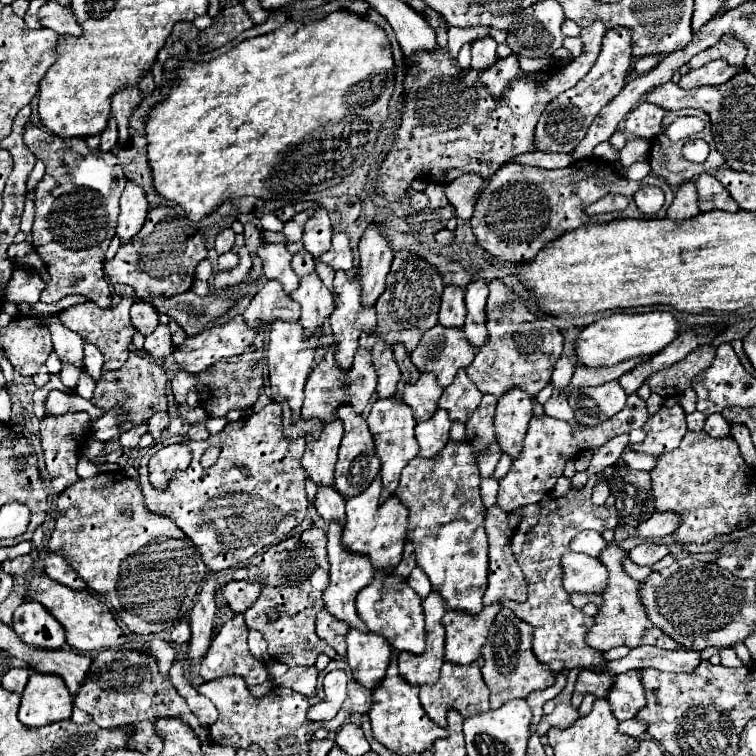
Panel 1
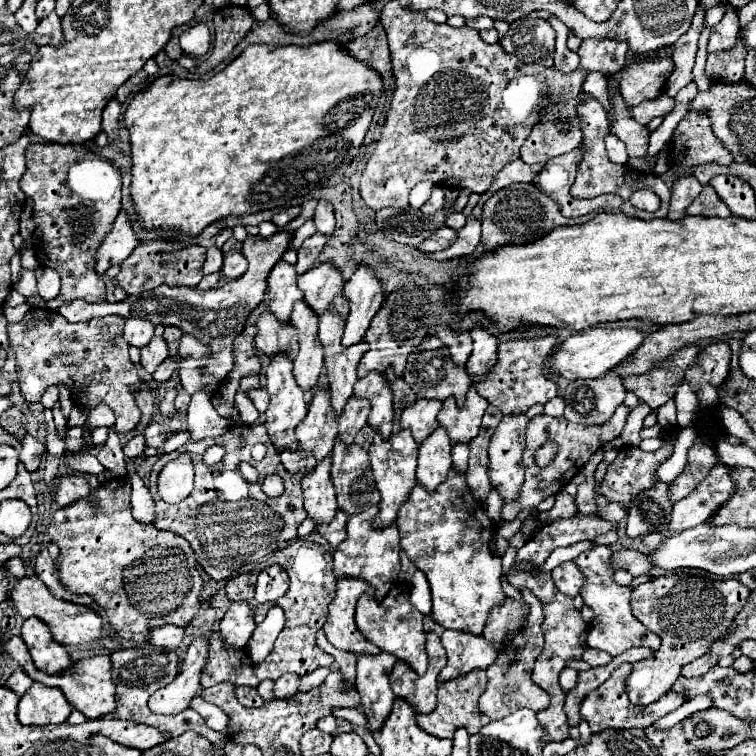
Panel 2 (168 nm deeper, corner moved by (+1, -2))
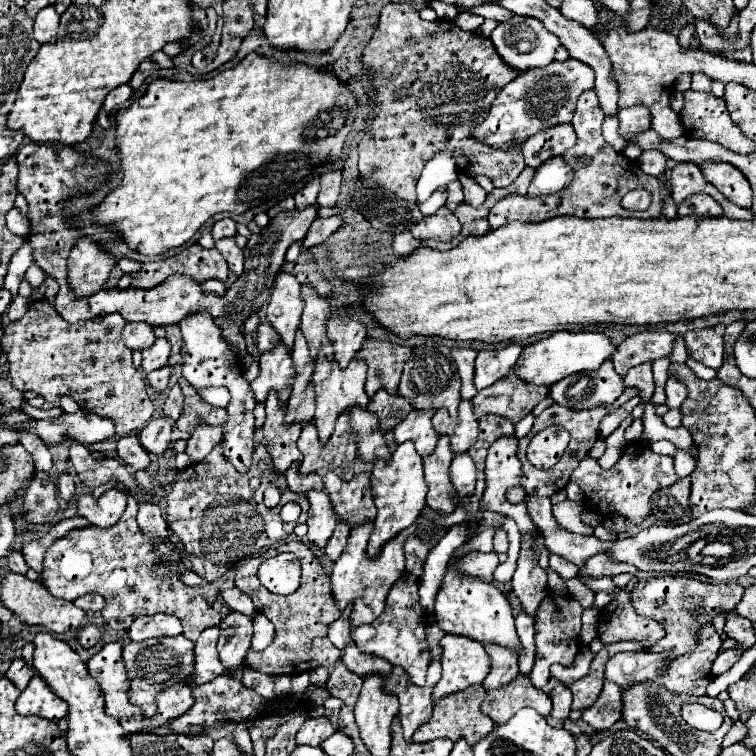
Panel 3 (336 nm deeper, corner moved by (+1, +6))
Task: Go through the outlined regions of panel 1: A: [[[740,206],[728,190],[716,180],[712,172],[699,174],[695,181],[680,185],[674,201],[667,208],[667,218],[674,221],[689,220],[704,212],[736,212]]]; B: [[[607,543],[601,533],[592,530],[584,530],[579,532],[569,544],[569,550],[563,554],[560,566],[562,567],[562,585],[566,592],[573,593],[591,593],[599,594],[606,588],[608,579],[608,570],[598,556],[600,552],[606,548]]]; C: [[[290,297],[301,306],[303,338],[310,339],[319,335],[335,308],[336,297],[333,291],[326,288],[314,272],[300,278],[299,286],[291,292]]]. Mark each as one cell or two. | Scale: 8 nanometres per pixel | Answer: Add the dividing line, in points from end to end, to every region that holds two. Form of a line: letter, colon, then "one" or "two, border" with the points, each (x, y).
A: two, border (695, 181), (697, 207), (701, 212)
B: two, border (569, 550), (583, 553), (597, 557)
C: one

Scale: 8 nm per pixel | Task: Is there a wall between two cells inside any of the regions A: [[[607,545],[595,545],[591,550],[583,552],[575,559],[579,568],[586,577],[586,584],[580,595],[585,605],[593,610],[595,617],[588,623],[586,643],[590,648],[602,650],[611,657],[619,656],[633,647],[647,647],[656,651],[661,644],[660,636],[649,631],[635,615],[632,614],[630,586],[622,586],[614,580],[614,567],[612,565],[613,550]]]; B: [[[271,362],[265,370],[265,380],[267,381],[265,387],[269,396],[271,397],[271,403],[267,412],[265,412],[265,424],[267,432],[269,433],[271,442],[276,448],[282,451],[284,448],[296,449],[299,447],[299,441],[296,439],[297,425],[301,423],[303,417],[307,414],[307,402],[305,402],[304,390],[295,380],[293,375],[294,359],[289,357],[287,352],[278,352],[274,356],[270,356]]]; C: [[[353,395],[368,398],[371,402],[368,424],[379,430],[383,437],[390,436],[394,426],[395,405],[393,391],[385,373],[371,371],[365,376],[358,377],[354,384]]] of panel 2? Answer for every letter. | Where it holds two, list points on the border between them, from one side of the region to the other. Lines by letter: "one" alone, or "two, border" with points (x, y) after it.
A: one
B: one
C: one

